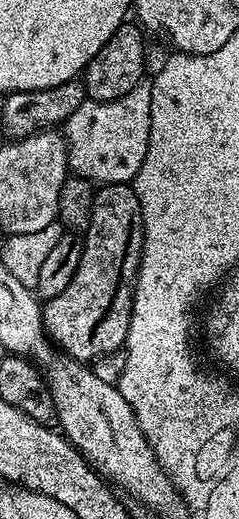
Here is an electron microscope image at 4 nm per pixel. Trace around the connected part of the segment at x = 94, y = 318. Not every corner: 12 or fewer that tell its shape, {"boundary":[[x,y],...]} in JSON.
{"boundary":[[133,185],[95,193],[86,247],[42,322],[90,364],[126,345],[142,263]]}

